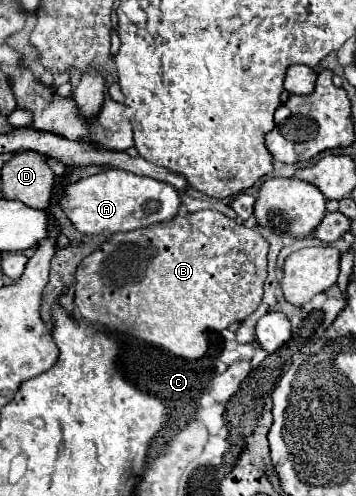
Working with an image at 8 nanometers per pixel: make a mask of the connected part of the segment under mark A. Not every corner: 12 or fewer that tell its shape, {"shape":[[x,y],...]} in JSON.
{"shape":[[109,169],[73,183],[63,213],[85,235],[177,215],[175,187]]}

